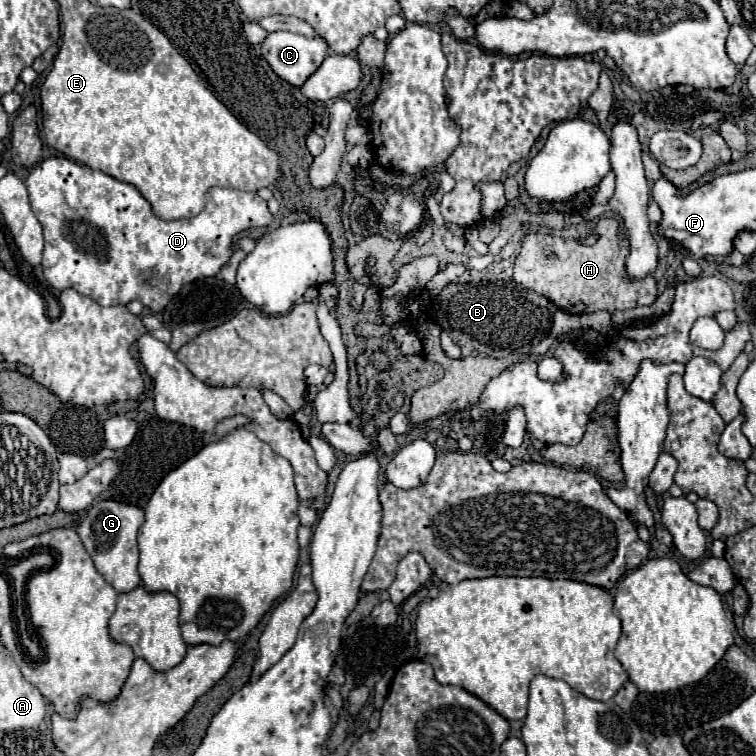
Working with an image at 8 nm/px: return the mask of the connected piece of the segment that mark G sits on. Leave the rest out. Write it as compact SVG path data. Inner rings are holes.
M101 499L93 503L93 507L87 511L87 517L77 527L77 533L87 553L91 553L95 567L107 579L107 583L111 583L119 593L127 593L141 583L137 571L137 563L139 563L137 533L143 523L145 523L145 513L141 507L113 501L113 499Z

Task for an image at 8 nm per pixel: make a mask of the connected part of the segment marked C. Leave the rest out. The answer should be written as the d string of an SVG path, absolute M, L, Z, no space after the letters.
M275 31L261 43L261 55L269 67L291 85L299 87L315 73L315 69L327 57L327 41L321 37L303 37L299 33Z

